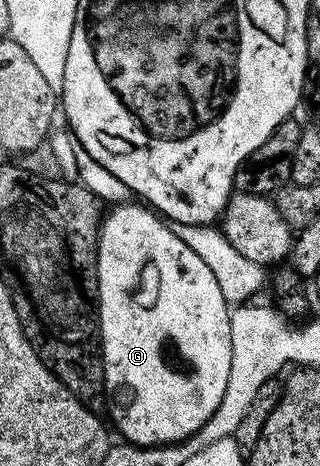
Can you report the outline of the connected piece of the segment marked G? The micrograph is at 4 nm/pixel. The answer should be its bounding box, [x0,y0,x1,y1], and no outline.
[96,204,230,446]

